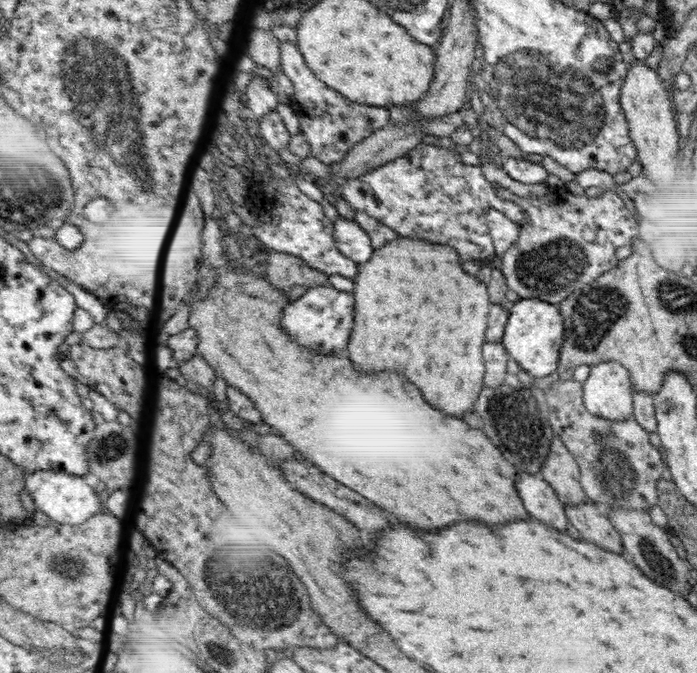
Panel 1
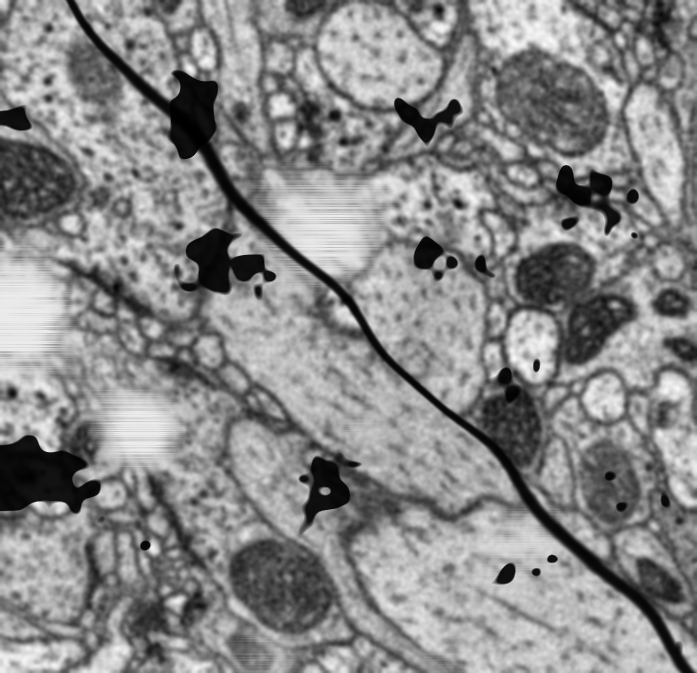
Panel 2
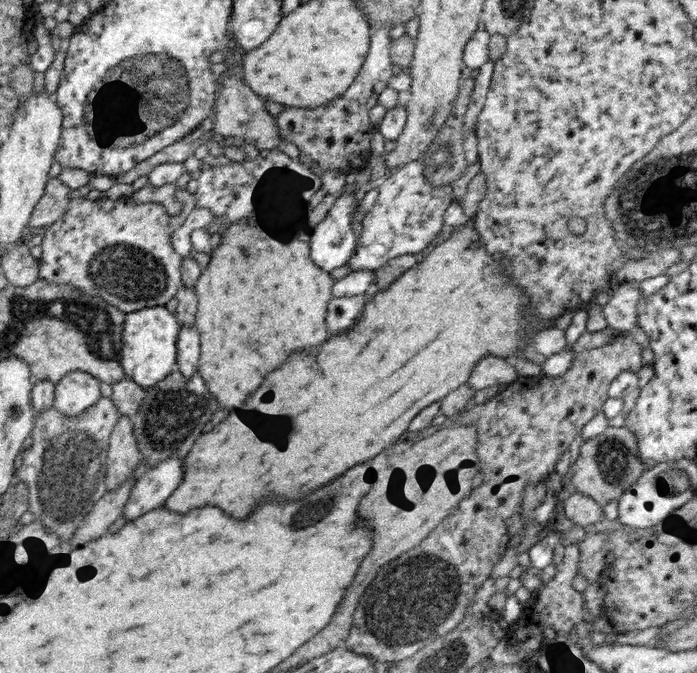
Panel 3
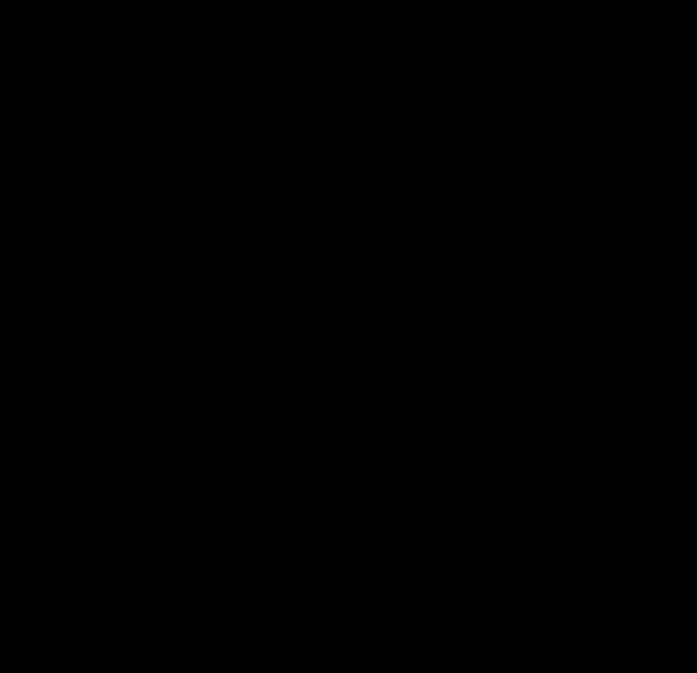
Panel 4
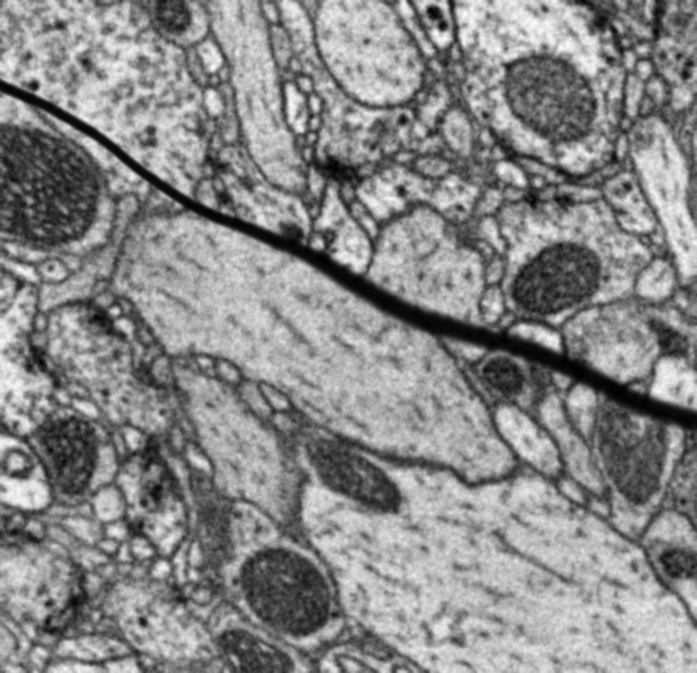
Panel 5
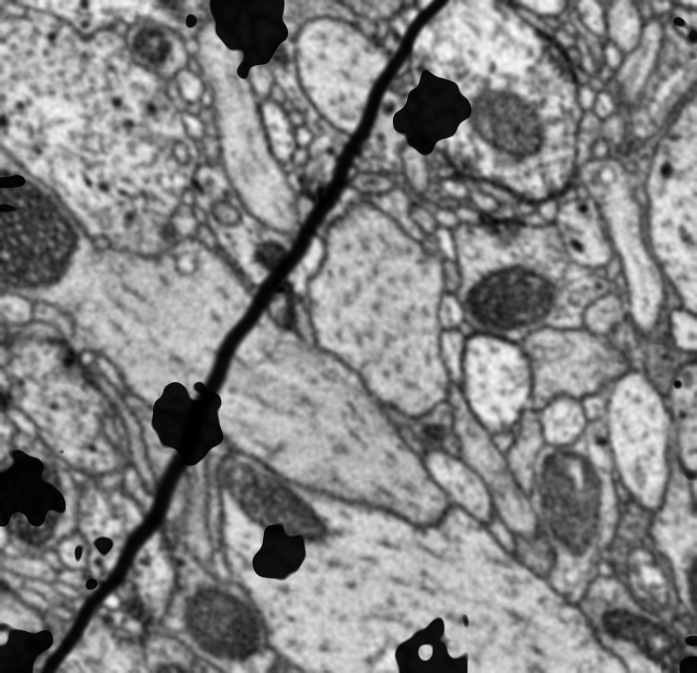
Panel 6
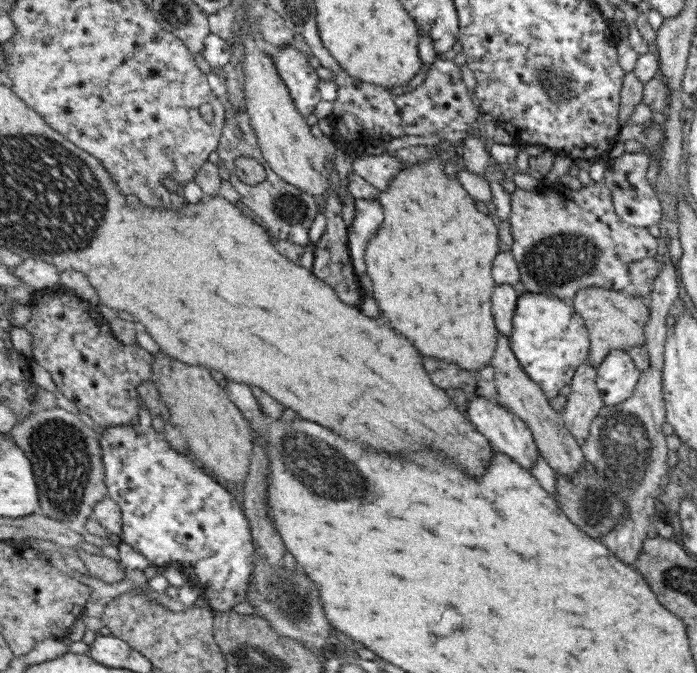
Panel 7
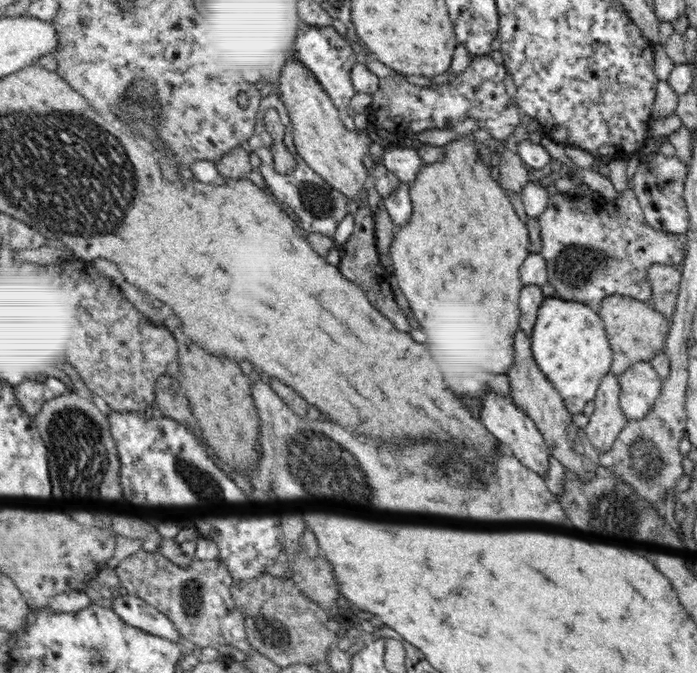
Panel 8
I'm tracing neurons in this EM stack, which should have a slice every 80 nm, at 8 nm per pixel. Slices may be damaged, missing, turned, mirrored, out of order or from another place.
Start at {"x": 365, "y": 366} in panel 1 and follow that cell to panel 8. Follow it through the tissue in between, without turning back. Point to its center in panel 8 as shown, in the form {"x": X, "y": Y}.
{"x": 460, "y": 261}

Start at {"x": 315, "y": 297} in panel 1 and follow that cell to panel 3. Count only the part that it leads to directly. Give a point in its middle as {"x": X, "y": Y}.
{"x": 340, "y": 313}

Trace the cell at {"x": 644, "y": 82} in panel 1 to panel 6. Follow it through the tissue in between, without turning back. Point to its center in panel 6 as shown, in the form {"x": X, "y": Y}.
{"x": 605, "y": 178}

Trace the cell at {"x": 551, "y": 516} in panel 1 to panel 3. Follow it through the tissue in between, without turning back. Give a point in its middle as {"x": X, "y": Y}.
{"x": 154, "y": 485}

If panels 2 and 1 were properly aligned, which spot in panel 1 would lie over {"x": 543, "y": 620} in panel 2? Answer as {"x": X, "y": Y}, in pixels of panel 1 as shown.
{"x": 527, "y": 629}

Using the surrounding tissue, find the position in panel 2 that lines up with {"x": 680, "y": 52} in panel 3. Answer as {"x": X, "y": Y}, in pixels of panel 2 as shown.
{"x": 17, "y": 39}

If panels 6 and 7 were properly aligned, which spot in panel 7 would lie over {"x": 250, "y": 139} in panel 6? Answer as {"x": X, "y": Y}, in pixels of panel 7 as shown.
{"x": 274, "y": 97}

